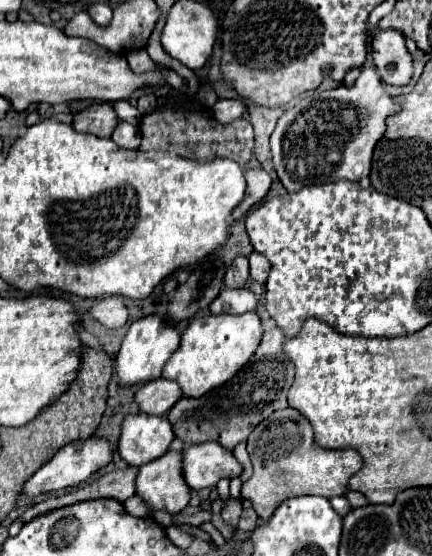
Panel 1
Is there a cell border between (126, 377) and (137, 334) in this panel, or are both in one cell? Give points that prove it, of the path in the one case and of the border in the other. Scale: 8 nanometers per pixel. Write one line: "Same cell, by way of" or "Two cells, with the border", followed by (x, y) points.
Same cell, by way of (139, 355)

